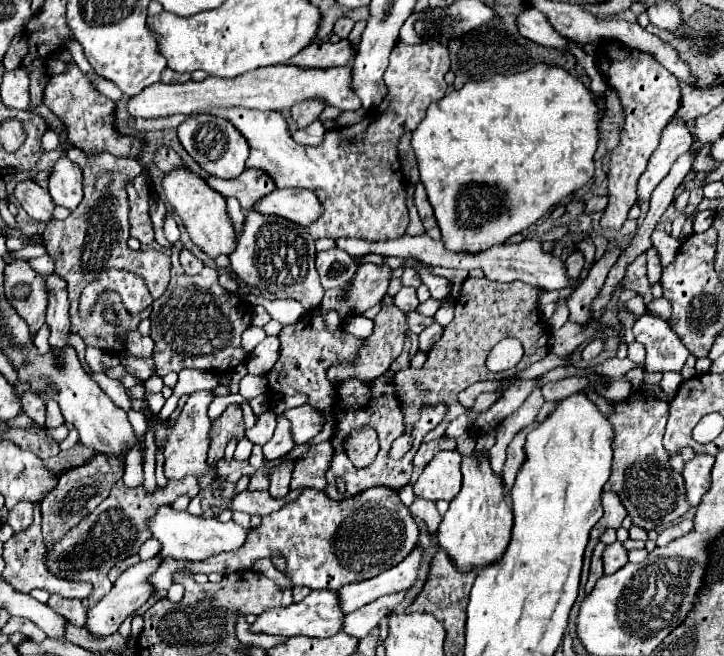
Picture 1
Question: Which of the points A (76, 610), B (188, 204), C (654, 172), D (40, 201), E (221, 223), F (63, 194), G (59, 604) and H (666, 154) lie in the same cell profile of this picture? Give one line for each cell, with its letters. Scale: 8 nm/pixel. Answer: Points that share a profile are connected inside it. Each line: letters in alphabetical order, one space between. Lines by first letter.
A G
B E
C H
D
F

